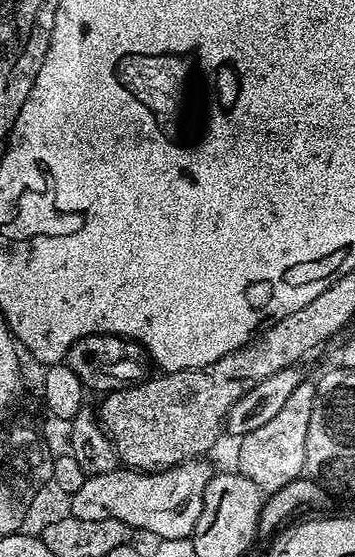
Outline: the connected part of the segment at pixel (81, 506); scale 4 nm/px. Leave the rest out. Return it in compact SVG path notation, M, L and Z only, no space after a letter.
M192 457L177 467L158 471L136 471L120 466L109 473L89 475L85 485L70 496L70 514L83 521L116 519L136 532L148 531L156 535L159 541L186 539L195 530L197 517L201 517L205 489L213 474L207 461L203 457Z

